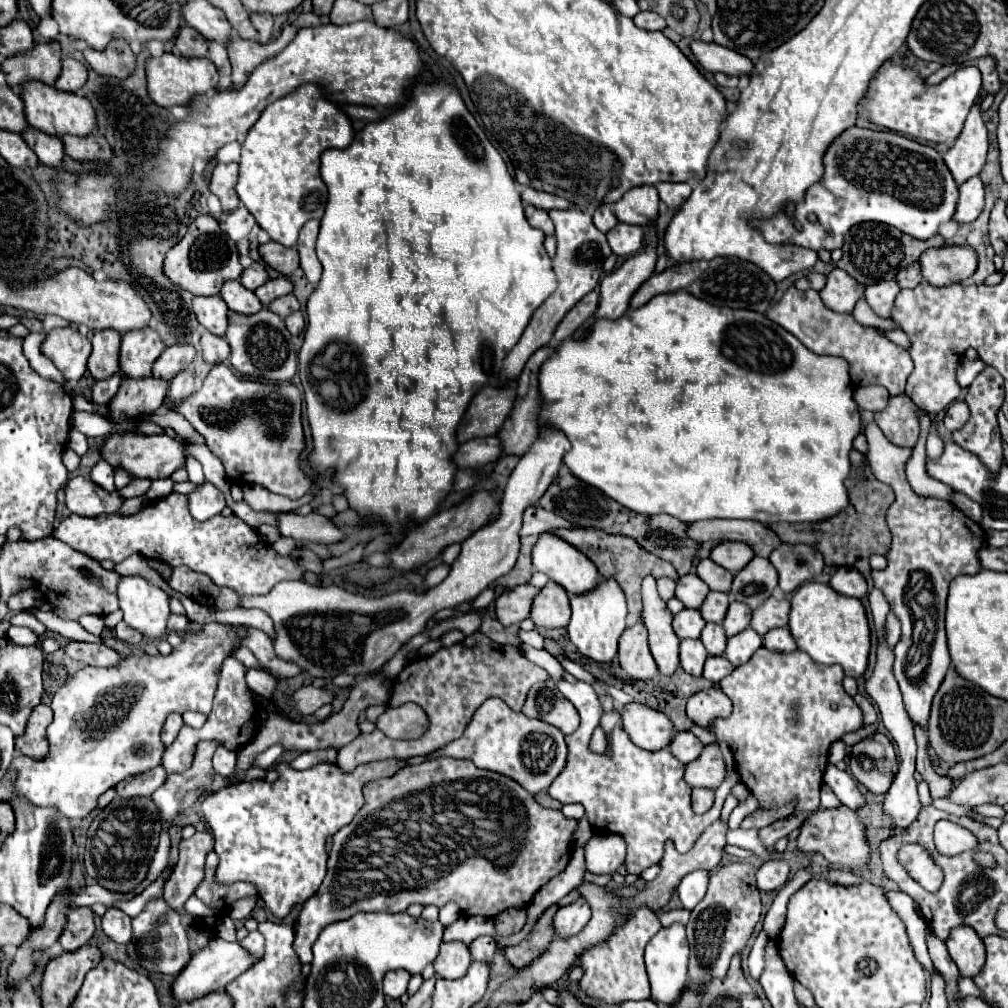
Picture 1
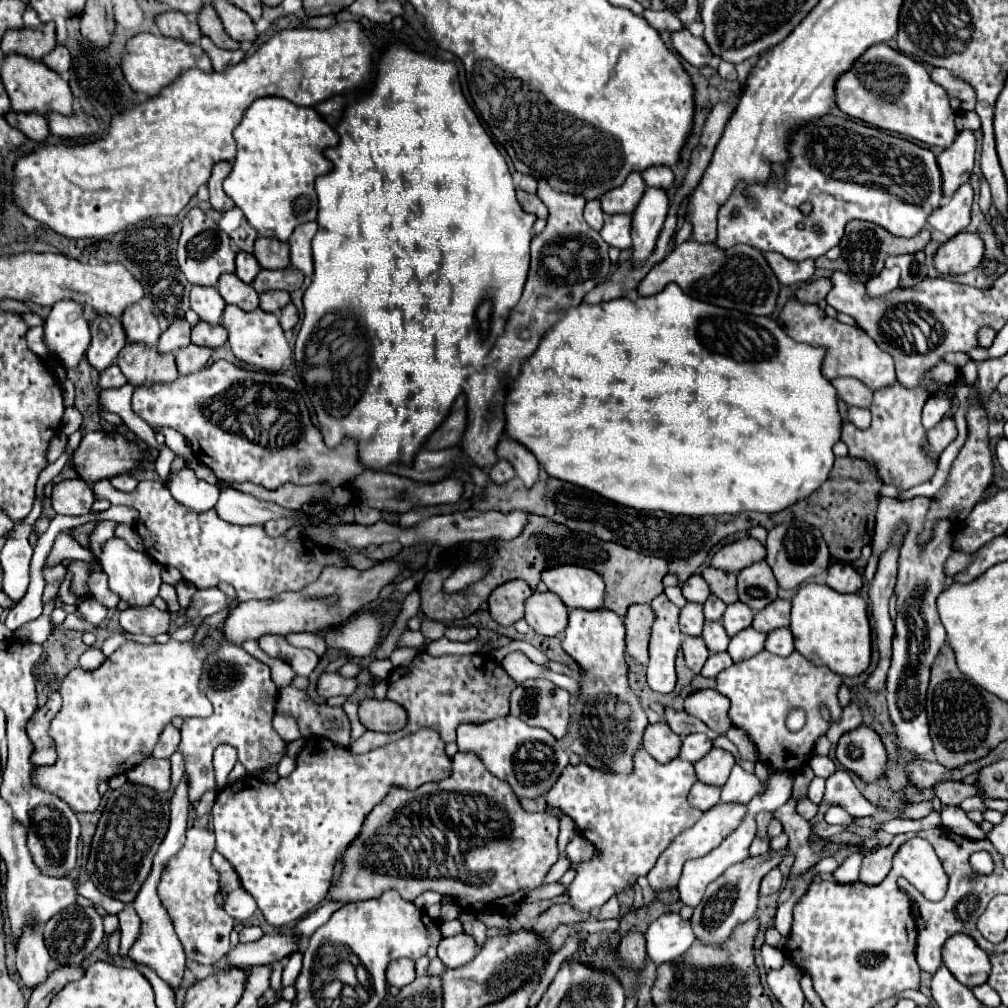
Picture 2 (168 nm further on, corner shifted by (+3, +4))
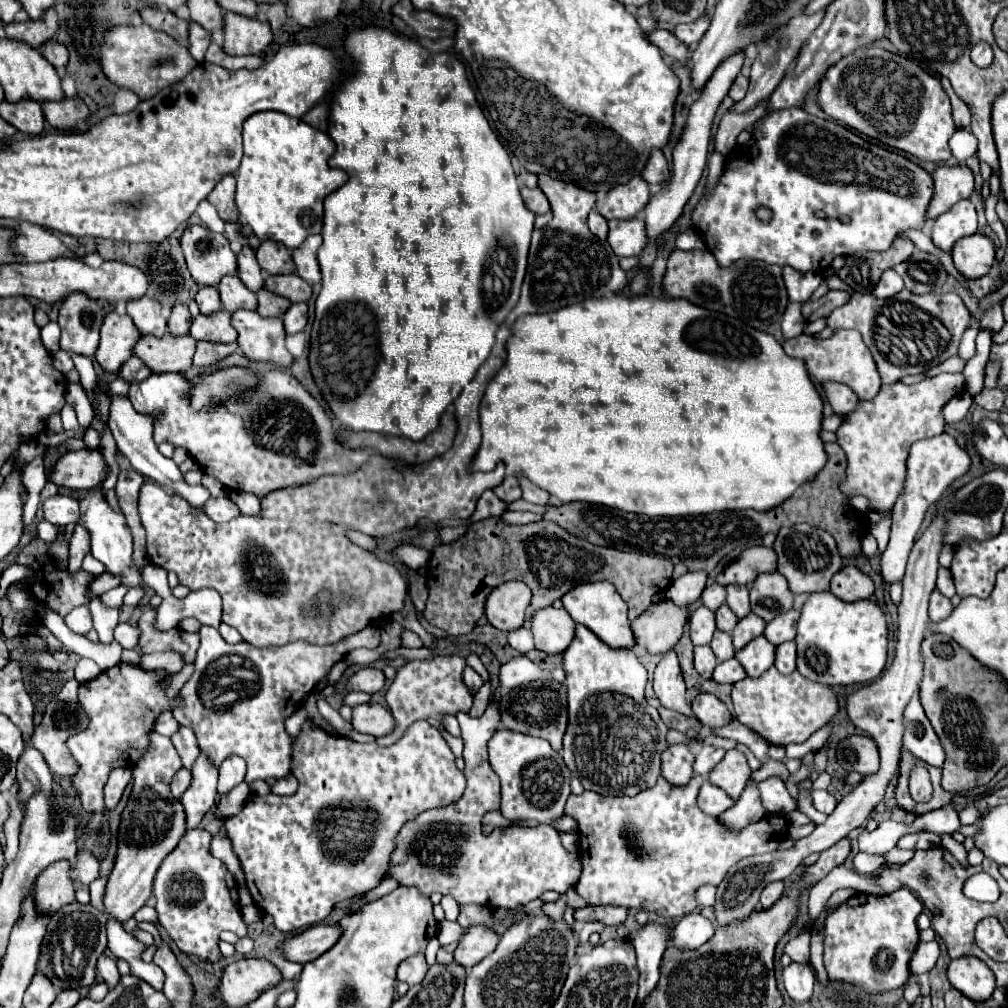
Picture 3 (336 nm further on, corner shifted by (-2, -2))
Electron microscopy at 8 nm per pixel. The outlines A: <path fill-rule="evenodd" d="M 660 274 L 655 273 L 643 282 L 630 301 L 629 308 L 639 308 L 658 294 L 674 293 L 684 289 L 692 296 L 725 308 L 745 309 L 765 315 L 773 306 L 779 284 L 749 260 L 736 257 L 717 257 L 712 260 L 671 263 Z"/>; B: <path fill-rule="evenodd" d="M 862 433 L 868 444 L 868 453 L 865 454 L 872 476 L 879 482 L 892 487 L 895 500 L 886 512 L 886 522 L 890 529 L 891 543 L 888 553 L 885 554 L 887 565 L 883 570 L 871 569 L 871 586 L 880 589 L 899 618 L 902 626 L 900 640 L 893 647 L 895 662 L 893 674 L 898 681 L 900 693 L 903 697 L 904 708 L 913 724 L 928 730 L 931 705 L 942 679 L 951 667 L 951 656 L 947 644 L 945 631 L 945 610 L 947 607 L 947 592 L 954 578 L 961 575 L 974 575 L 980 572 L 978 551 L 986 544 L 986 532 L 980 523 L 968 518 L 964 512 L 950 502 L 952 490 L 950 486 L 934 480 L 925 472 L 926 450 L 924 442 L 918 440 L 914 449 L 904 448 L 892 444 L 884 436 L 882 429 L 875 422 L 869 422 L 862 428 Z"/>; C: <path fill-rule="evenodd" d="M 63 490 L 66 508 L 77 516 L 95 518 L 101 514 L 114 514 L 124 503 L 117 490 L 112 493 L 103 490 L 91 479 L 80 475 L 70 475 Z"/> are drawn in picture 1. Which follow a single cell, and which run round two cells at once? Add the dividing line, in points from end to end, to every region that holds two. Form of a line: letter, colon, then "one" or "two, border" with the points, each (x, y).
A: one
B: two, border (912, 449), (904, 467), (905, 480), (909, 487), (917, 495), (935, 496), (948, 500)
C: one

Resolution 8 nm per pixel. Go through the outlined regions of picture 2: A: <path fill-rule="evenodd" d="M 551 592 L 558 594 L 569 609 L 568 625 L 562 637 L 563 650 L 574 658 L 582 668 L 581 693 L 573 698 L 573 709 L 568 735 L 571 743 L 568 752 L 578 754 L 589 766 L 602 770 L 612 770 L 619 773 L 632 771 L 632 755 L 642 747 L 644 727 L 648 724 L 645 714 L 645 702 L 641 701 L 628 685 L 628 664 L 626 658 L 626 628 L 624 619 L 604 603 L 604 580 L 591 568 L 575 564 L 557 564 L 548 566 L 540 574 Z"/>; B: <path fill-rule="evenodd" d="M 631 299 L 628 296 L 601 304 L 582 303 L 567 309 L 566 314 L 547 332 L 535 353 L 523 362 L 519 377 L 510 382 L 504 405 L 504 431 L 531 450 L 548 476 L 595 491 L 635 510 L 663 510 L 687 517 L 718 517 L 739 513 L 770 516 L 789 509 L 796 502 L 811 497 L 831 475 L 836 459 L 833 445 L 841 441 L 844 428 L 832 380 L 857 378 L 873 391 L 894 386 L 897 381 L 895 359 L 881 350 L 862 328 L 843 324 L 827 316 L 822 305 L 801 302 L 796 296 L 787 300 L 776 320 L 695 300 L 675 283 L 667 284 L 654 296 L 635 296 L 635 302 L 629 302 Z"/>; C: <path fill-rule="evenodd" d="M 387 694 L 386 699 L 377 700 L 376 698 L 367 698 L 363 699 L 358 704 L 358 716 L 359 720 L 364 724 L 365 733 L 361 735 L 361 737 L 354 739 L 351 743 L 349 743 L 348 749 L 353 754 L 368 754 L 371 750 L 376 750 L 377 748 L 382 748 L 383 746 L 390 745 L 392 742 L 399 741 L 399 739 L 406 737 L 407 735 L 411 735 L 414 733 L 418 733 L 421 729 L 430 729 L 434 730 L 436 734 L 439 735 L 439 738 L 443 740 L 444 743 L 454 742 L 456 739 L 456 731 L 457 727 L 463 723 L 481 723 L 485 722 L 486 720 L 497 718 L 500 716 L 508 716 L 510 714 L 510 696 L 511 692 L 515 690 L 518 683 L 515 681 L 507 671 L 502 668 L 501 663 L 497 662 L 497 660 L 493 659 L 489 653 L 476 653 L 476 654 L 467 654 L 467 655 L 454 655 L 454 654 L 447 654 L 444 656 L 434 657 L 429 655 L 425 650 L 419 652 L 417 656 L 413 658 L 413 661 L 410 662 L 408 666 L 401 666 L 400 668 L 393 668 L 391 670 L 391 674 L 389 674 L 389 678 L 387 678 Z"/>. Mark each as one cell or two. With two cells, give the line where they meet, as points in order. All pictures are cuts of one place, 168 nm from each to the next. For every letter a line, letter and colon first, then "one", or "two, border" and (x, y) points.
A: two, border (605, 607), (598, 607), (596, 609), (573, 607), (569, 610)
B: two, border (776, 320), (776, 323), (796, 341), (823, 346), (826, 349), (822, 373), (831, 381)
C: two, border (386, 699), (396, 701), (402, 707), (407, 715), (406, 724), (394, 732), (367, 730)

